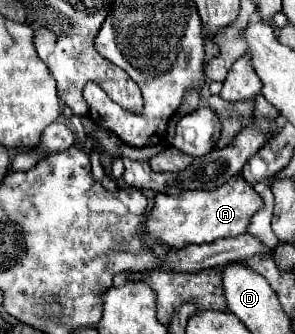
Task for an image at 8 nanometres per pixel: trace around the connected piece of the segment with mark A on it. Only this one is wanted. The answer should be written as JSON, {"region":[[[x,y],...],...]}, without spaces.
{"region":[[[241,176],[227,180],[215,190],[187,190],[177,196],[157,194],[155,206],[145,220],[145,234],[171,250],[181,250],[191,244],[207,244],[219,238],[245,234],[251,216],[263,206],[261,196]]]}

